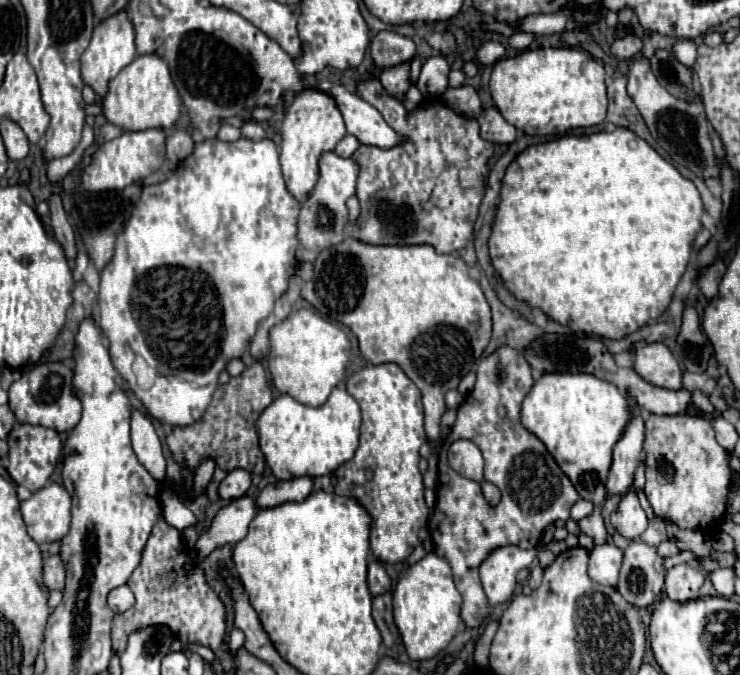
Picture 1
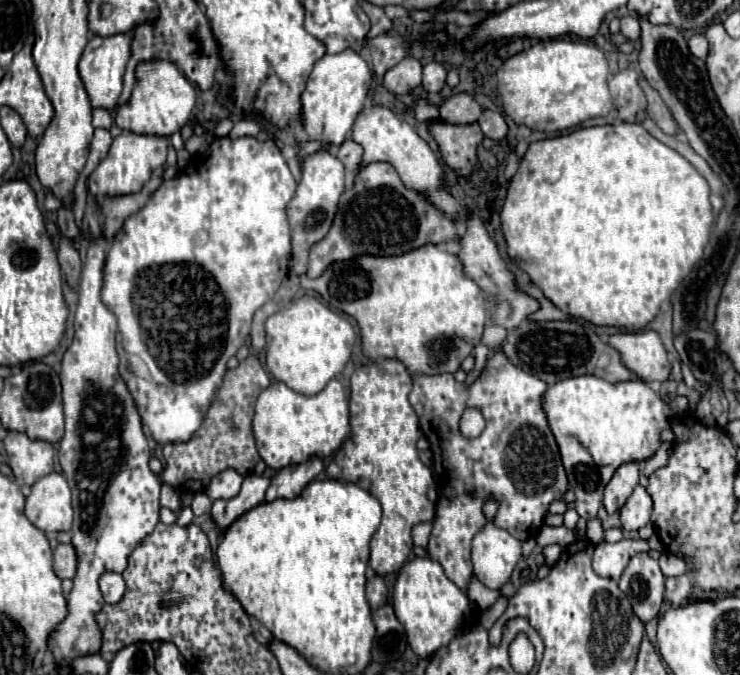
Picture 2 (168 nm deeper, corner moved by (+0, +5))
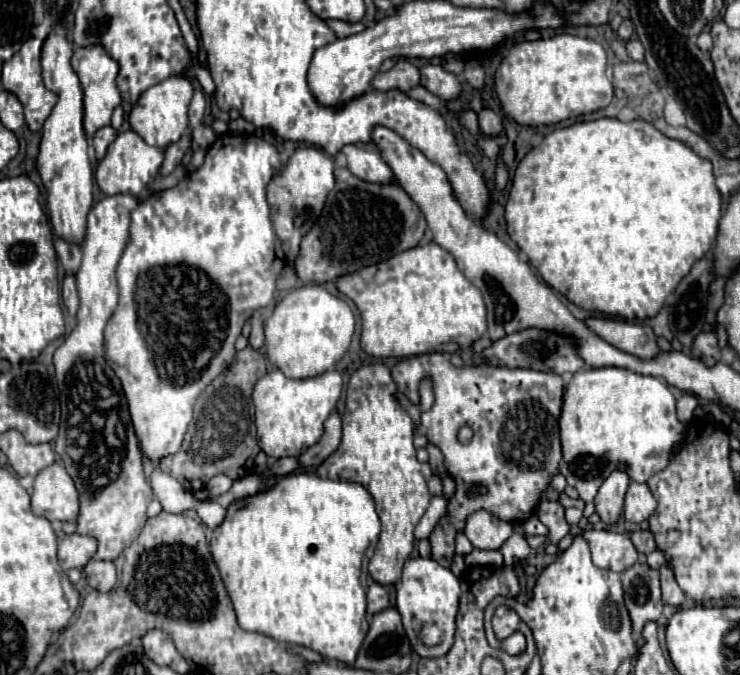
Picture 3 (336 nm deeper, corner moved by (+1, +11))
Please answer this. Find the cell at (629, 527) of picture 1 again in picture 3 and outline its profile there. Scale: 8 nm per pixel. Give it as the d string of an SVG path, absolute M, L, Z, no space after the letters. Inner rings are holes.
M632 481L626 491L626 501L624 501L624 517L626 521L632 523L642 523L648 519L656 509L656 501L648 489L646 483L636 483Z

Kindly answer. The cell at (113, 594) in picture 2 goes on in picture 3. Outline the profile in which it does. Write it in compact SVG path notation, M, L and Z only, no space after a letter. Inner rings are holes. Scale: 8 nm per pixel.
M90 559L88 565L84 567L84 575L88 585L102 593L108 593L116 587L116 567L112 561Z

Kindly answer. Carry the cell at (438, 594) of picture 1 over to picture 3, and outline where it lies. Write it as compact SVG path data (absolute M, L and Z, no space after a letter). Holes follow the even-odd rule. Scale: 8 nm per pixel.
M414 557L404 563L400 583L396 583L396 609L402 617L406 635L410 637L410 645L420 657L444 657L450 651L454 643L454 621L458 615L460 593L458 577L432 557Z

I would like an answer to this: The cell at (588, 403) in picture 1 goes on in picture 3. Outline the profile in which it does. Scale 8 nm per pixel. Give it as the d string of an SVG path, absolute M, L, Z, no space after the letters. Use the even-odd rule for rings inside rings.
M610 366L582 369L574 373L572 379L566 383L562 397L560 439L564 463L560 465L560 473L566 477L568 485L580 493L580 499L586 505L584 517L590 517L594 513L594 497L598 493L598 487L614 469L622 467L632 481L646 483L654 473L662 471L668 465L670 449L682 439L682 433L684 425L676 419L676 399L666 381Z

